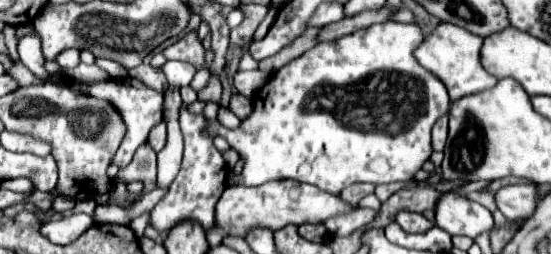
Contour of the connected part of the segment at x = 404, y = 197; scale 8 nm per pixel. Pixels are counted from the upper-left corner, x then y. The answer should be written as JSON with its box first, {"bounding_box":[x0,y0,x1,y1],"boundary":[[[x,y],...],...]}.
{"bounding_box":[372,185,442,227],"boundary":[[[410,185],[400,191],[396,191],[386,203],[382,203],[380,213],[372,221],[372,227],[386,227],[388,223],[394,221],[394,215],[398,211],[414,211],[414,213],[424,213],[428,209],[436,209],[438,199],[442,197],[440,191],[434,187],[422,187],[422,185]]]}

